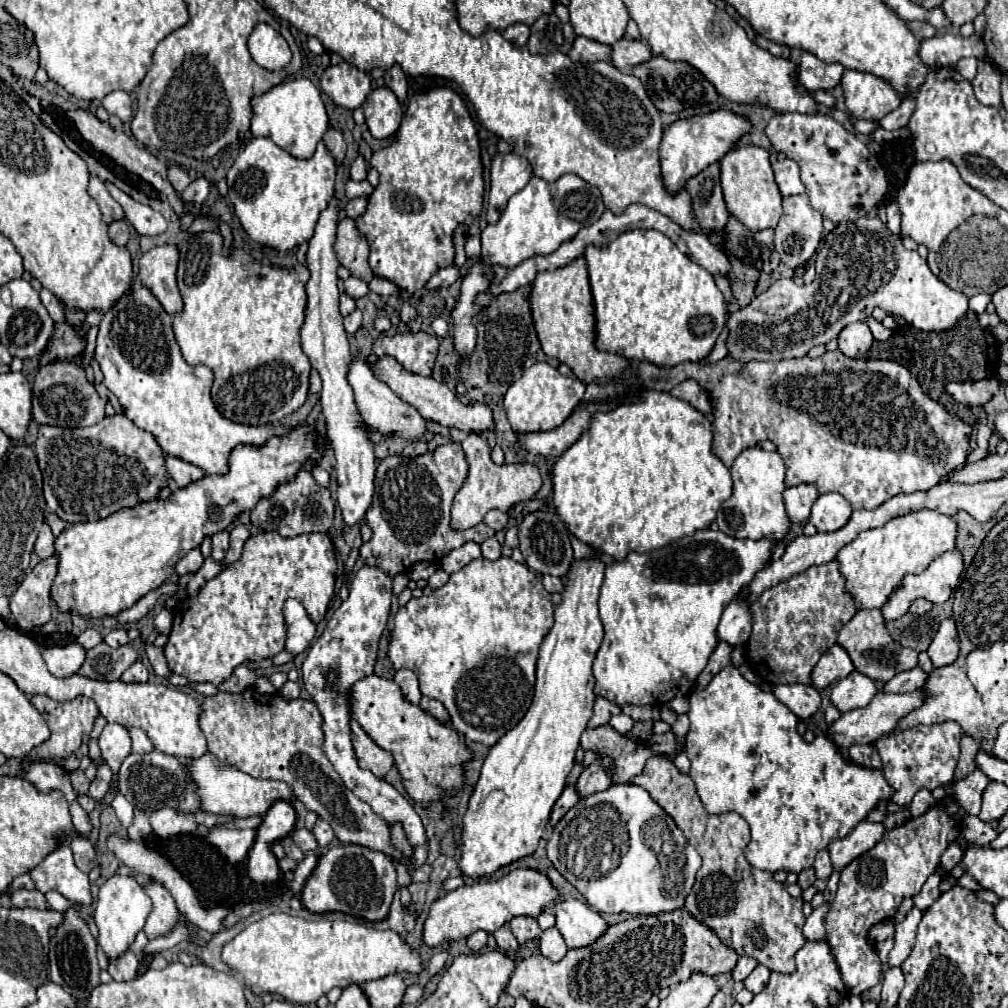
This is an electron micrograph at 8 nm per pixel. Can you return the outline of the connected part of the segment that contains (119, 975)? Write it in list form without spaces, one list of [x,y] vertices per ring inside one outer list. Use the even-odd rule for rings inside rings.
[[[132,951],[124,953],[118,961],[109,960],[108,973],[118,982],[132,981],[136,977],[136,971],[138,971],[138,957]]]

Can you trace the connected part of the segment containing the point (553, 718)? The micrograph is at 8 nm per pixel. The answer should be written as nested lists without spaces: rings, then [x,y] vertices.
[[[598,557],[576,561],[570,567],[566,589],[562,593],[562,605],[556,607],[554,627],[544,637],[536,667],[536,691],[530,709],[522,721],[510,729],[488,753],[482,765],[480,779],[474,787],[474,793],[468,803],[462,827],[462,861],[460,869],[466,877],[484,877],[498,871],[502,865],[510,865],[520,857],[534,853],[540,837],[546,831],[552,805],[560,797],[566,785],[566,775],[574,765],[574,753],[580,745],[580,735],[586,729],[586,723],[592,717],[594,705],[594,677],[592,661],[602,641],[602,623],[598,617],[598,593],[604,579],[604,563]]]

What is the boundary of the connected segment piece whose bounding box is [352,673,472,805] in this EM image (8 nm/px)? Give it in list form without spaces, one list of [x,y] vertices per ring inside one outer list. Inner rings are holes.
[[[368,675],[352,685],[352,717],[362,725],[374,743],[394,755],[408,795],[422,805],[438,799],[442,793],[454,793],[464,787],[462,763],[472,757],[458,733],[402,697],[392,679]]]

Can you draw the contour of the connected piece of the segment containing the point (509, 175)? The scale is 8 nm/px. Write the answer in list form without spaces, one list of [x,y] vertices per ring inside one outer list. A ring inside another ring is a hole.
[[[496,153],[492,157],[490,193],[488,193],[488,207],[486,207],[488,223],[500,219],[500,213],[504,211],[508,197],[524,189],[530,177],[532,177],[532,165],[528,163],[526,157],[520,157],[516,153],[506,153],[506,155]]]

